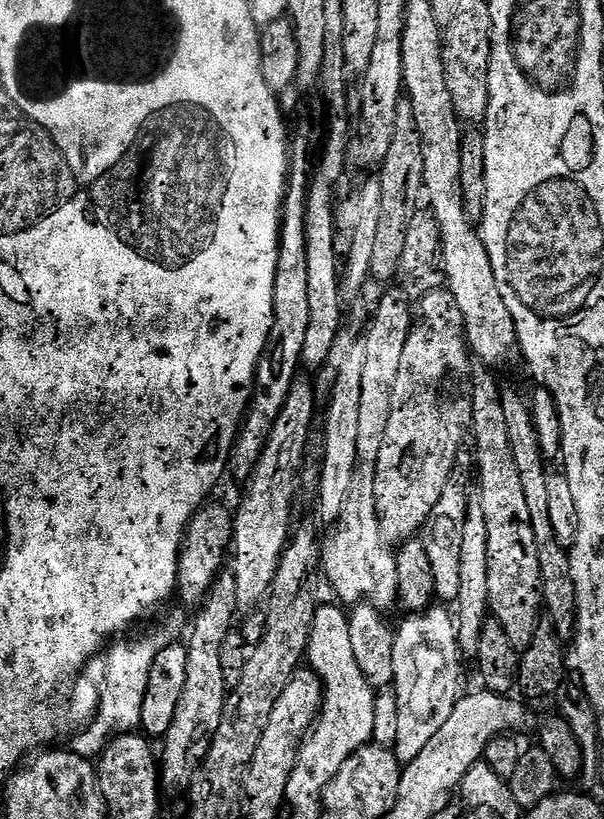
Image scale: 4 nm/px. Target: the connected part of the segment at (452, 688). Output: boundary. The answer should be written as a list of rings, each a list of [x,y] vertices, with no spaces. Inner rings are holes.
[[[431,609],[405,615],[395,629],[393,642],[394,687],[397,692],[398,728],[394,743],[396,759],[408,764],[426,750],[430,738],[442,730],[446,718],[454,710],[458,699],[456,671],[459,670],[461,653],[457,647],[457,625],[448,612]]]

